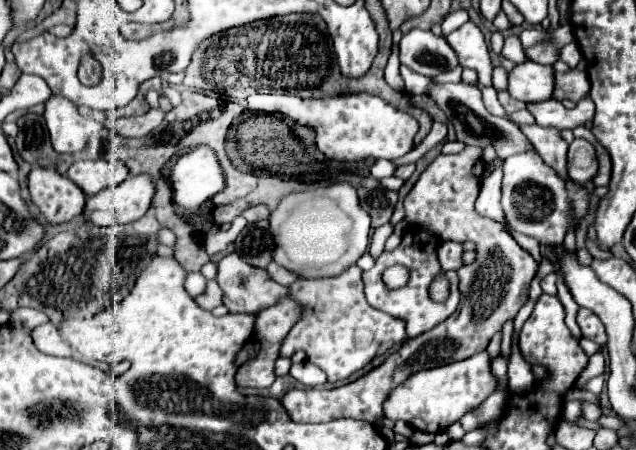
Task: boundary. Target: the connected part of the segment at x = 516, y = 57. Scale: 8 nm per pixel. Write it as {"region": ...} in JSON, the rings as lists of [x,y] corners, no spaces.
{"region":[[[508,36],[504,40],[504,50],[502,50],[502,56],[514,64],[522,64],[526,62],[526,54],[524,54],[524,48],[520,44],[520,38],[518,36]]]}

